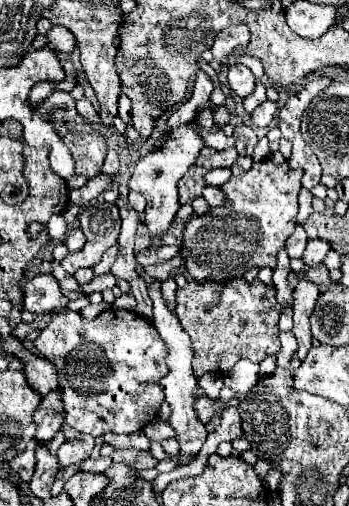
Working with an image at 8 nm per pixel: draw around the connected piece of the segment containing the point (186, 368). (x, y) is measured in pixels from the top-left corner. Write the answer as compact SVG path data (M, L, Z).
M154 280L150 286L148 286L148 296L152 298L154 302L154 318L152 318L152 324L156 326L156 330L160 332L162 340L166 342L168 346L168 356L166 356L166 366L168 366L168 374L160 380L160 386L166 394L166 402L170 404L172 408L172 416L170 416L170 424L174 426L176 430L176 438L180 442L180 464L188 464L202 448L202 444L206 442L206 436L208 436L208 430L206 426L198 420L196 416L196 410L194 410L194 402L196 402L196 390L200 388L198 386L198 378L194 376L194 370L192 370L192 346L190 346L190 336L186 334L186 330L182 328L178 316L174 310L168 308L164 296L162 296L162 282L160 280Z

